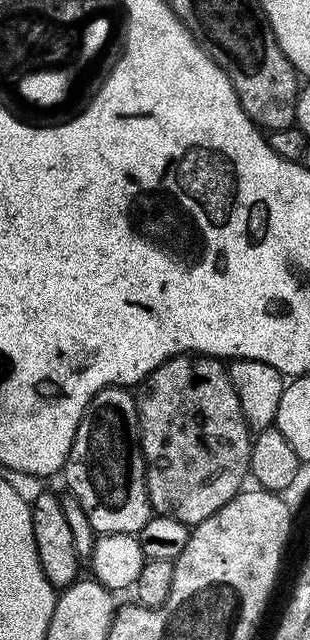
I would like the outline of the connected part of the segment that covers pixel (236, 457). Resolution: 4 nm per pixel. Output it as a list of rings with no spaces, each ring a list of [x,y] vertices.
[[[173,356],[141,381],[139,391],[135,396],[137,427],[141,433],[150,509],[156,515],[170,516],[190,526],[211,518],[215,510],[242,491],[244,484],[241,483],[250,475],[249,459],[253,449],[251,429],[243,418],[241,403],[229,381],[228,367],[215,356]]]

